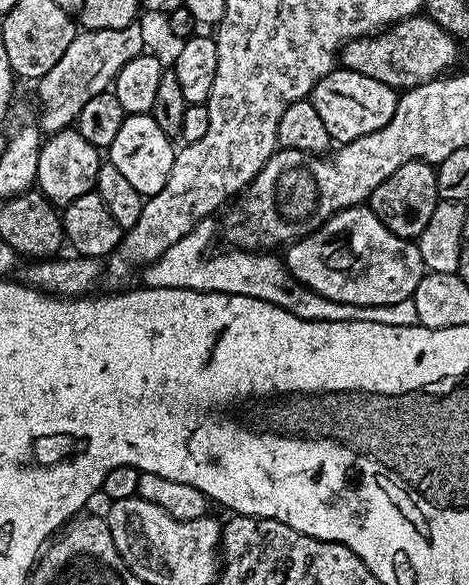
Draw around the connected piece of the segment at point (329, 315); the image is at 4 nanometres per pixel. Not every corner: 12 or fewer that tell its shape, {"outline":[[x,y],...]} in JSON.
{"outline":[[203,220],[142,269],[148,288],[224,292],[302,320],[419,324],[414,299],[333,302],[275,254],[203,256]]}

